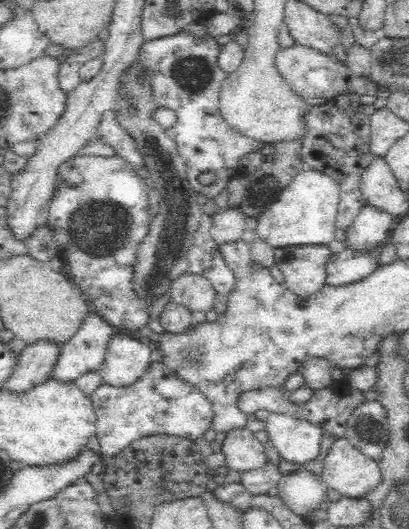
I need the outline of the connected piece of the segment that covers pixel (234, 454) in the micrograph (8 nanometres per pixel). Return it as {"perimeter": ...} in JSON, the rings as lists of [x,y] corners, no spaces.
{"perimeter":[[[237,428],[226,432],[220,452],[225,456],[225,466],[231,471],[243,472],[259,468],[265,462],[264,444],[249,429]]]}

